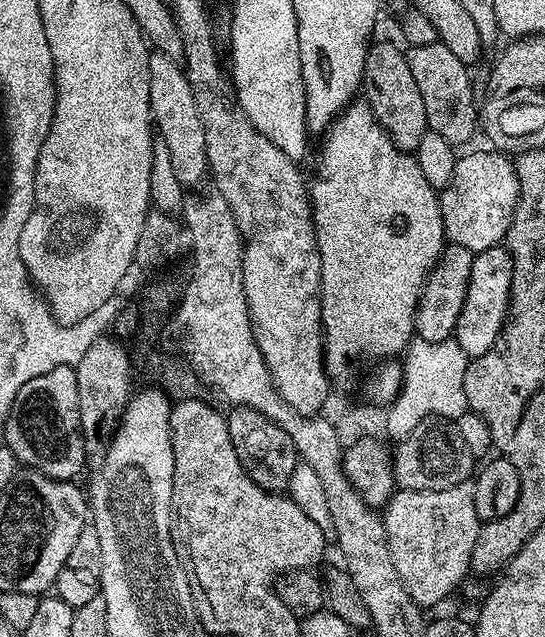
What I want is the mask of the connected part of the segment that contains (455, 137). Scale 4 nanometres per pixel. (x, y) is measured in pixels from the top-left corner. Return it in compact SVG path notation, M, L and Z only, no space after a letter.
M439 42L431 46L409 48L407 55L411 74L419 86L419 94L423 94L423 106L427 106L429 131L447 138L447 142L454 146L467 143L479 132L479 100L473 97L470 69Z

